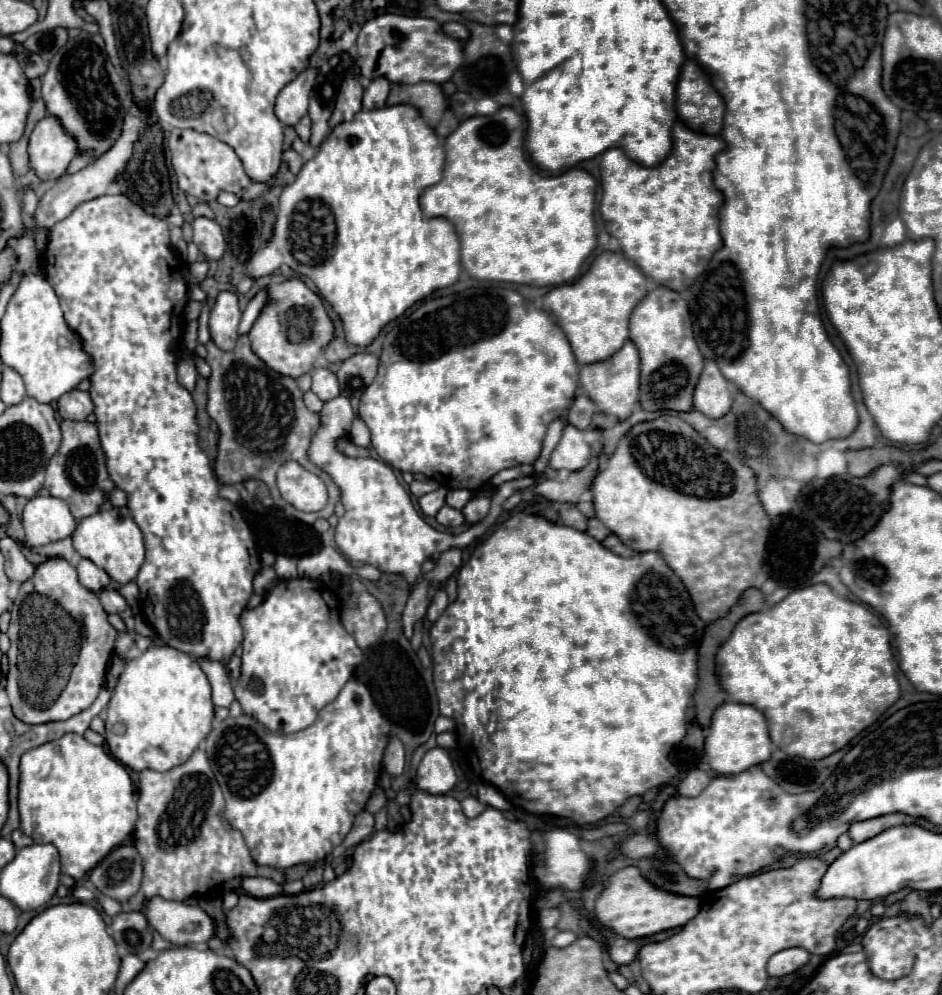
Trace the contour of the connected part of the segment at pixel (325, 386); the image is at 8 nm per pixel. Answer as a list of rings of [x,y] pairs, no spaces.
[[[319,367],[313,371],[313,385],[311,391],[321,399],[321,401],[329,401],[335,399],[341,391],[339,391],[339,381],[335,377],[335,373],[331,373],[325,367]]]

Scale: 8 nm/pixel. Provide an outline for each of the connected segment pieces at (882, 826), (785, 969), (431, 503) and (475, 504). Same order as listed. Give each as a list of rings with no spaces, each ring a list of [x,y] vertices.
[[[891,813],[891,815],[881,815],[881,817],[875,817],[875,819],[867,819],[863,823],[851,823],[849,837],[855,843],[861,843],[861,841],[867,841],[867,839],[879,835],[881,831],[885,831],[889,827],[903,825],[903,821],[905,821],[903,813]]]
[[[783,949],[769,959],[767,973],[769,977],[785,977],[789,973],[795,973],[807,961],[809,961],[809,953],[805,949]]]
[[[439,487],[437,491],[431,491],[431,493],[423,495],[423,497],[419,497],[419,509],[423,511],[423,515],[435,517],[437,511],[445,505],[445,493],[447,493],[447,489]]]
[[[475,497],[475,499],[471,499],[471,503],[467,503],[467,507],[461,509],[465,521],[467,521],[467,523],[477,523],[477,521],[481,521],[481,519],[487,515],[489,505],[491,505],[489,497]]]

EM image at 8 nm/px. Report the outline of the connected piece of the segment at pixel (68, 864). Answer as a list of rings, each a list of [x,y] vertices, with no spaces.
[[[67,733],[51,743],[29,749],[21,757],[19,771],[21,829],[35,843],[53,843],[61,855],[61,871],[73,879],[85,877],[113,847],[121,845],[131,835],[137,821],[137,809],[129,773],[117,759],[105,753],[103,747],[89,743],[83,735]]]

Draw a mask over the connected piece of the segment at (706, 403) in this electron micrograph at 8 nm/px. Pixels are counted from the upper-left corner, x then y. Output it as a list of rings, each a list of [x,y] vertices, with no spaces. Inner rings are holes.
[[[707,359],[699,383],[695,385],[693,407],[711,419],[717,419],[731,409],[731,401],[733,397],[729,381],[723,379],[723,373],[719,371],[717,363]]]

